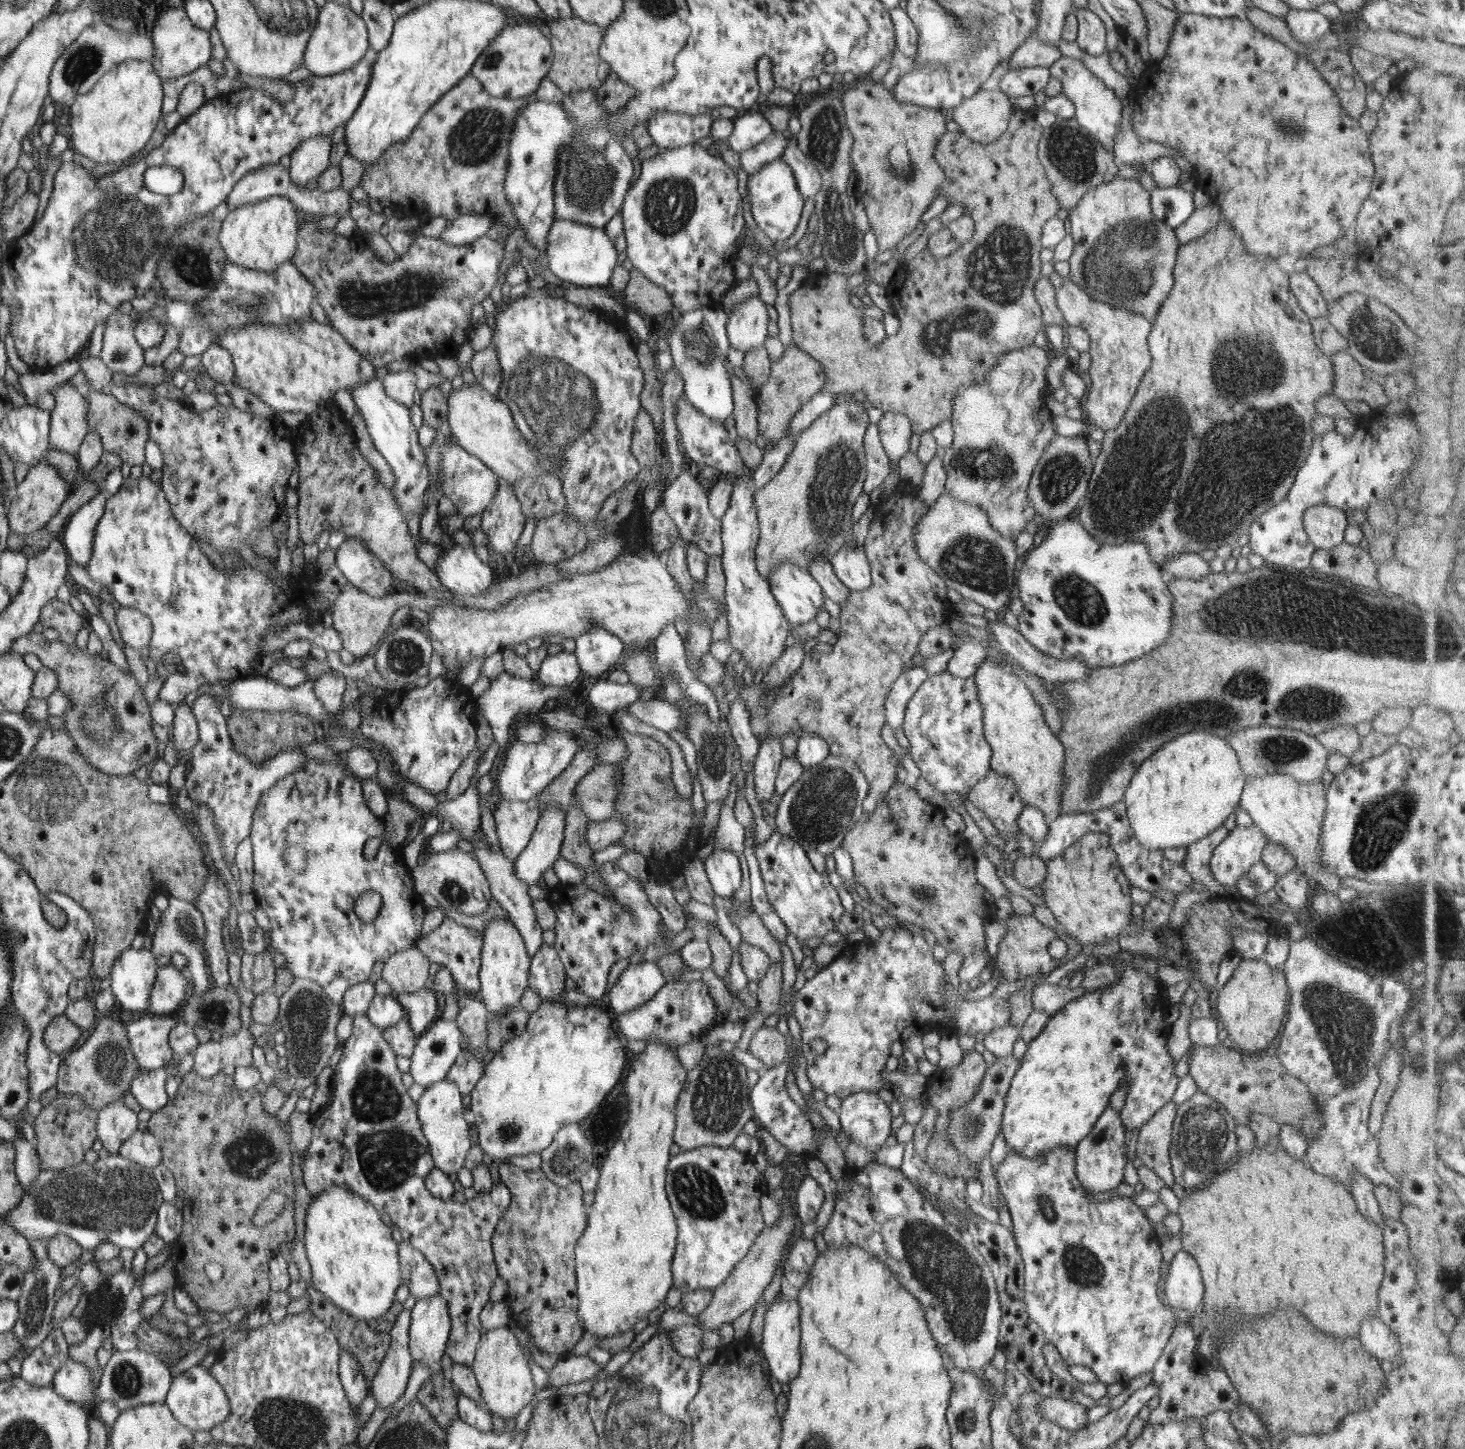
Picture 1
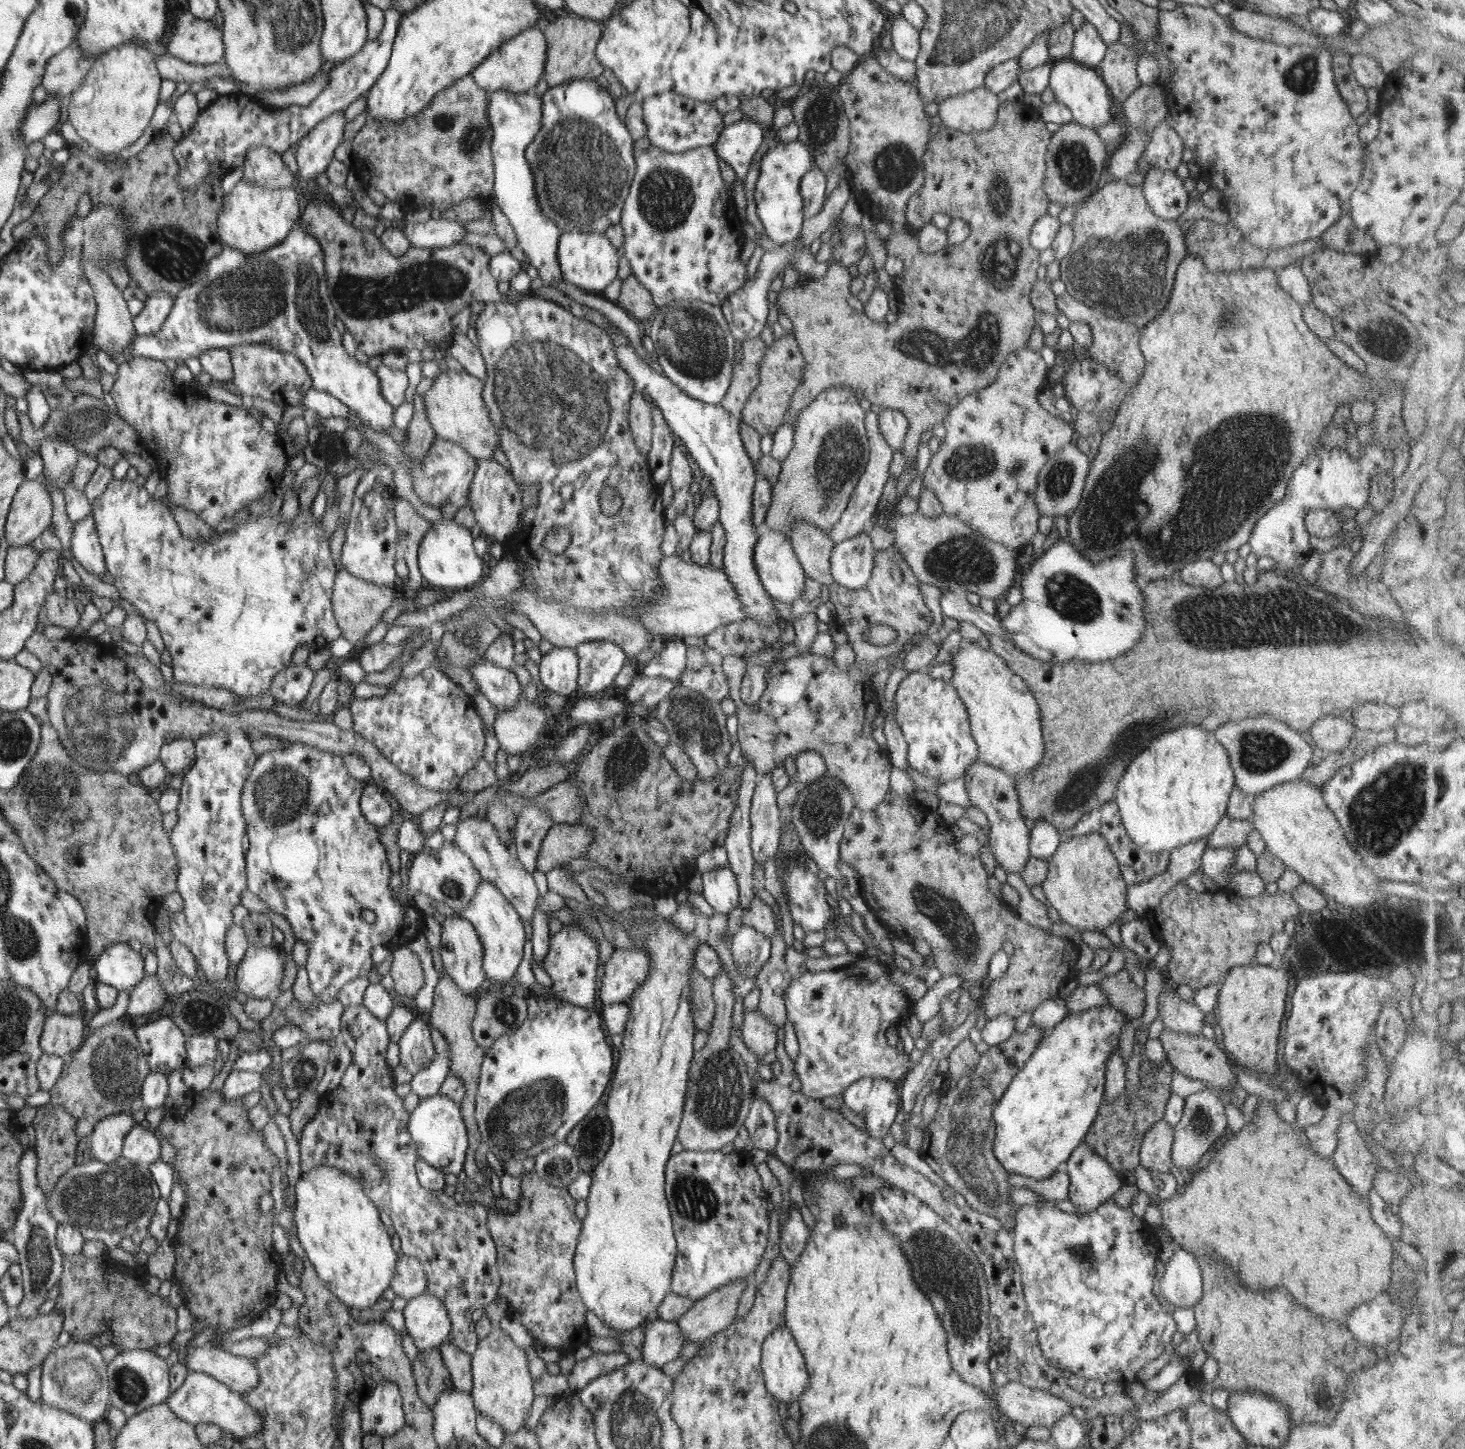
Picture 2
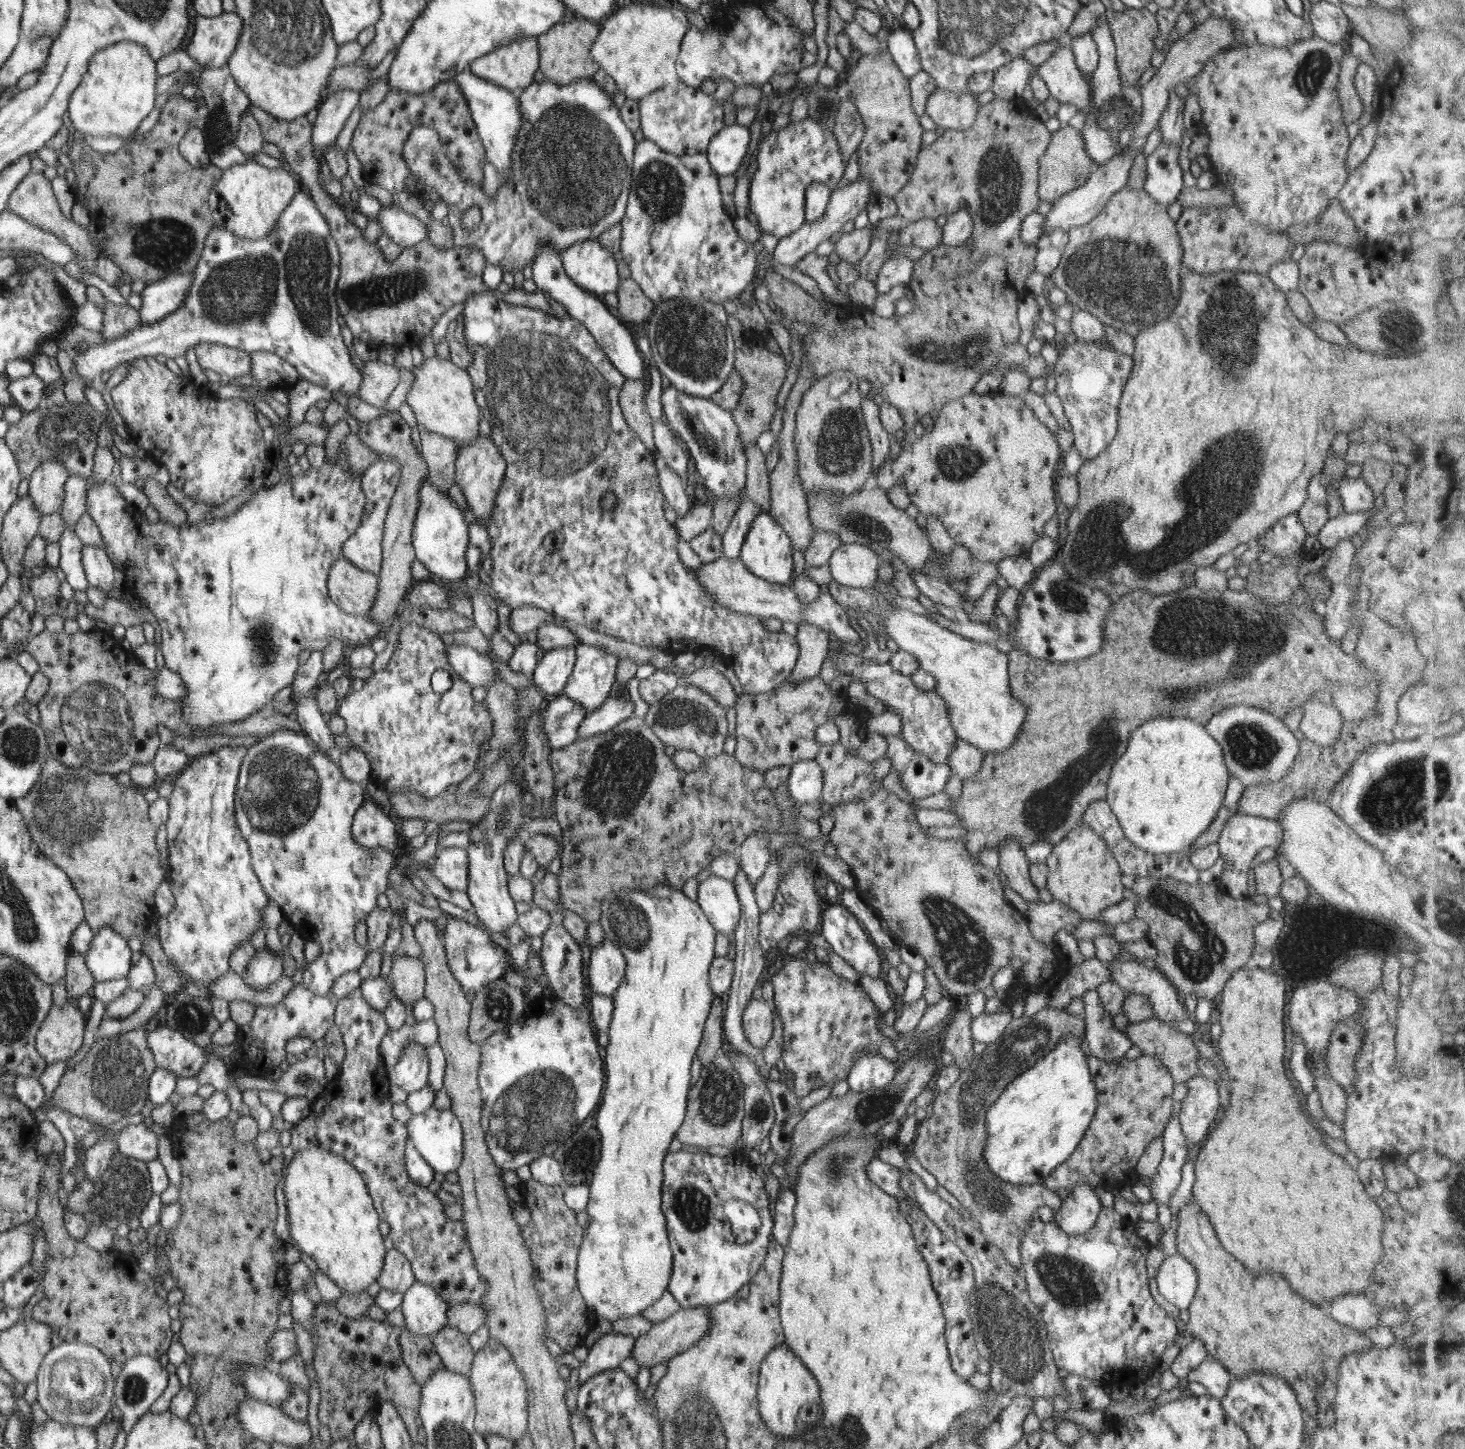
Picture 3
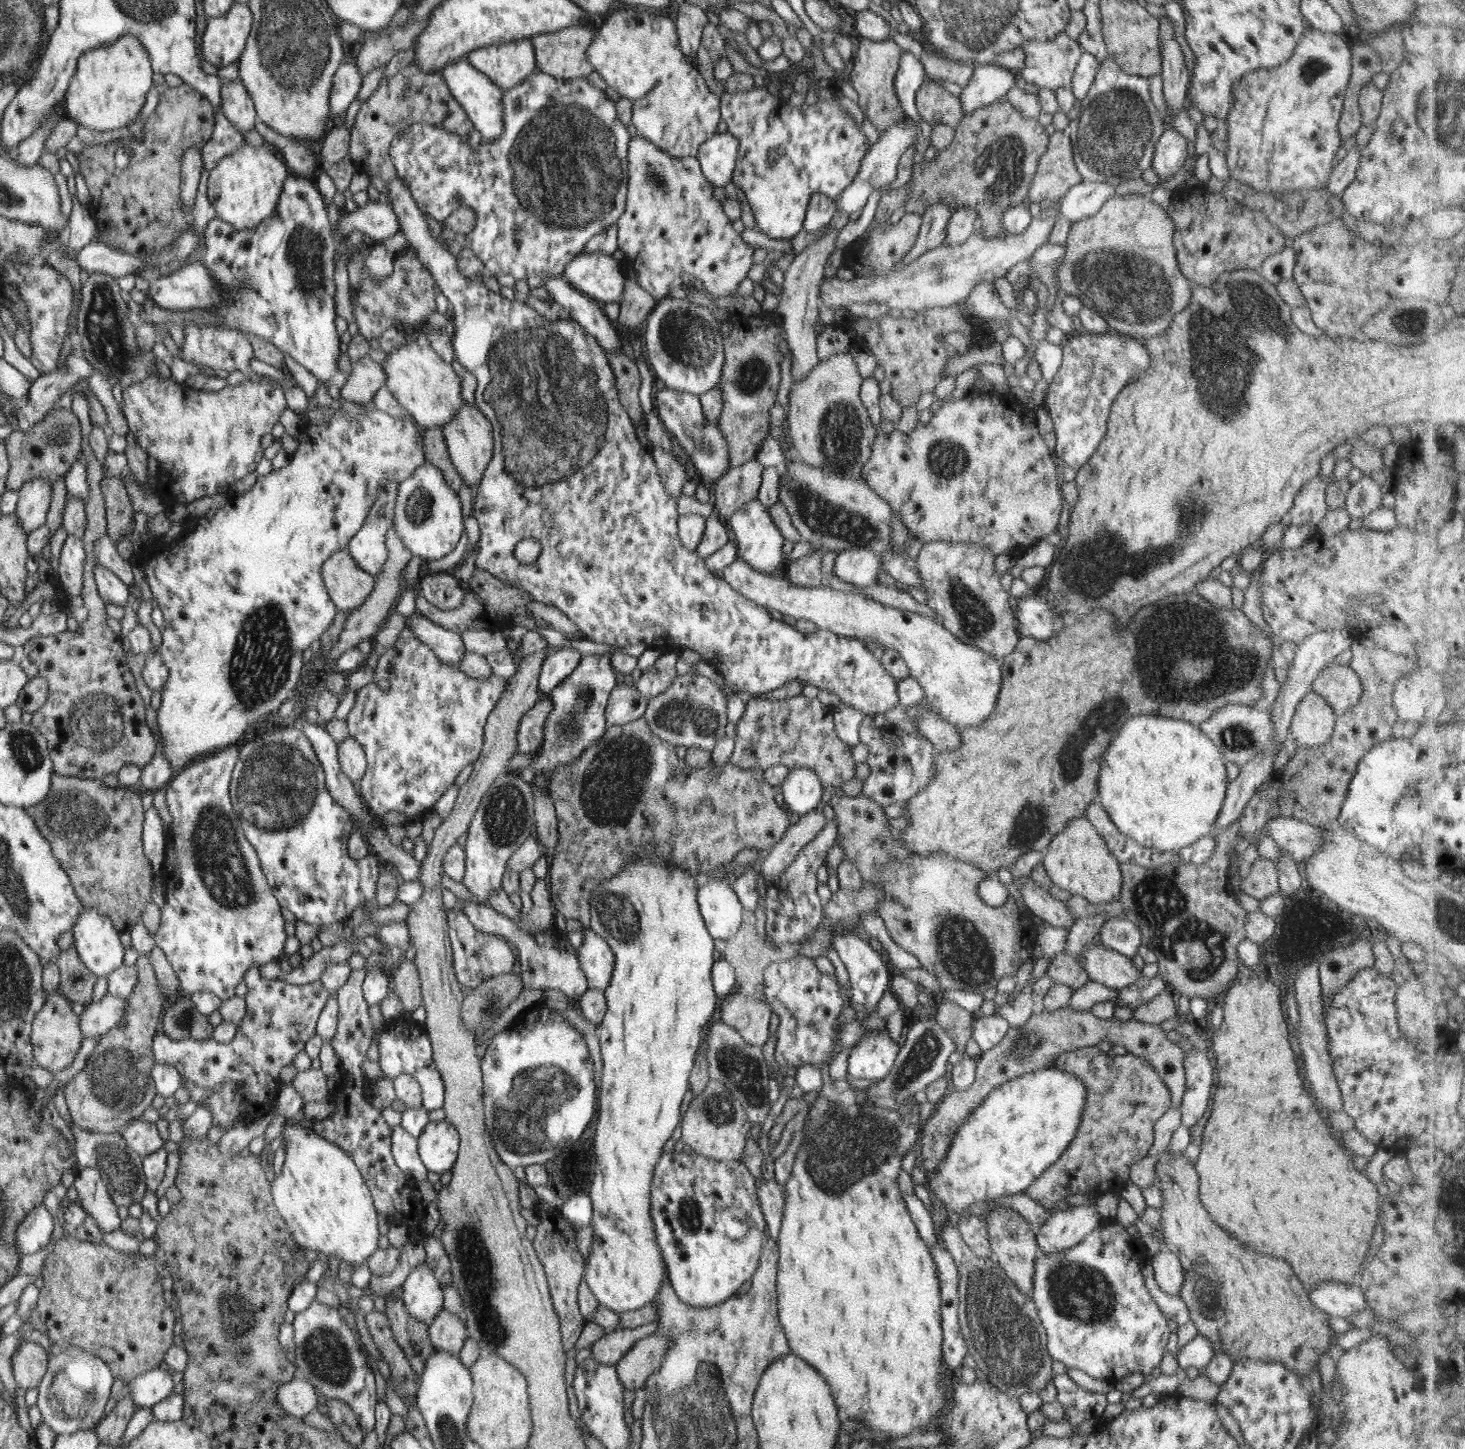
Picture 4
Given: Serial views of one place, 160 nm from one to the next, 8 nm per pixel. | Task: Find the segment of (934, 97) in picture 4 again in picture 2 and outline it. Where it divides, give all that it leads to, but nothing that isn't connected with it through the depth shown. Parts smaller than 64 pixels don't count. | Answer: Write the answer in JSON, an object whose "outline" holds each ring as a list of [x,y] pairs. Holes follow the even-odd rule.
{"outline":[[[985,86],[938,103],[937,121],[953,130],[990,131],[998,113],[998,95]]]}

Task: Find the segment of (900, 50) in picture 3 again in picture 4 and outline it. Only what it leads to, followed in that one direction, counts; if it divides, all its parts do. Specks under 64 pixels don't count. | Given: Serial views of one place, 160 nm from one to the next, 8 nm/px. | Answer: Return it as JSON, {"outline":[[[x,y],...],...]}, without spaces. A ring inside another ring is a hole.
{"outline":[[[902,50],[899,67],[895,76],[896,98],[908,118],[918,120],[916,93],[925,80],[925,68],[922,61],[908,50]]]}

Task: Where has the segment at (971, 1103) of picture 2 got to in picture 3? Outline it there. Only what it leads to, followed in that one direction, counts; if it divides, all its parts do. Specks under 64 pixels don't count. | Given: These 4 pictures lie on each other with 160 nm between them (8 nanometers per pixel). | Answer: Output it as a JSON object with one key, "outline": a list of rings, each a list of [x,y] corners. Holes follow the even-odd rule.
{"outline":[[[1044,1007],[1036,1015],[1025,1017],[1022,1015],[1013,1018],[1006,1027],[1000,1040],[990,1043],[986,1049],[975,1055],[970,1067],[961,1072],[958,1081],[949,1088],[947,1092],[941,1092],[934,1096],[934,1104],[929,1115],[918,1124],[915,1140],[913,1140],[913,1154],[921,1166],[930,1174],[933,1174],[940,1186],[944,1186],[968,1211],[974,1223],[980,1226],[982,1236],[986,1237],[992,1244],[996,1245],[1008,1262],[1022,1271],[1020,1243],[1021,1236],[1027,1232],[1029,1222],[1037,1216],[1038,1208],[1048,1206],[1052,1210],[1059,1210],[1063,1200],[1056,1192],[1046,1188],[1043,1184],[1013,1185],[999,1179],[987,1165],[983,1157],[984,1143],[986,1143],[986,1113],[990,1106],[1002,1095],[1006,1086],[1028,1068],[1034,1066],[1040,1058],[1044,1058],[1056,1046],[1062,1037],[1076,1035],[1083,1040],[1085,1036],[1085,1017],[1070,1014],[1065,1008],[1053,1009]]]}

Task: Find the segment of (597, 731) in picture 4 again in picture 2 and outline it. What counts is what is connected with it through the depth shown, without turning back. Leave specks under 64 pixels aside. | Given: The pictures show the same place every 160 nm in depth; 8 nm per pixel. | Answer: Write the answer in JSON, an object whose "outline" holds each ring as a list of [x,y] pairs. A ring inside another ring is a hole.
{"outline":[[[586,642],[575,650],[579,656],[579,696],[606,690],[628,661],[628,656],[612,642]]]}

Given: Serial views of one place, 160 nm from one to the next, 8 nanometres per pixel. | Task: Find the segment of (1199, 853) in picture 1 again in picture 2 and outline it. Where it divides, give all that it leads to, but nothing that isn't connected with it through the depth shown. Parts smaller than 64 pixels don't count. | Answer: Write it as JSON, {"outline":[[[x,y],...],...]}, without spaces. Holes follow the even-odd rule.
{"outline":[[[1227,814],[1216,825],[1216,828],[1207,836],[1206,848],[1212,847],[1240,847],[1247,844],[1246,838],[1254,828],[1250,819],[1232,819]]]}

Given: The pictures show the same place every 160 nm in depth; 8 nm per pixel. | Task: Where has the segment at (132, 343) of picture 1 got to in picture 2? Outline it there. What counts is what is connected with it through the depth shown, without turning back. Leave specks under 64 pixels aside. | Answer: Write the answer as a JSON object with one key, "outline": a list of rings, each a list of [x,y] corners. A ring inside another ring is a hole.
{"outline":[[[84,258],[83,267],[87,274],[88,282],[91,282],[91,286],[94,288],[95,298],[98,300],[98,316],[95,317],[93,344],[107,354],[121,356],[131,346],[137,335],[133,325],[133,316],[128,311],[128,305],[126,305],[126,300],[122,297],[122,291],[116,287],[108,273],[99,264]]]}

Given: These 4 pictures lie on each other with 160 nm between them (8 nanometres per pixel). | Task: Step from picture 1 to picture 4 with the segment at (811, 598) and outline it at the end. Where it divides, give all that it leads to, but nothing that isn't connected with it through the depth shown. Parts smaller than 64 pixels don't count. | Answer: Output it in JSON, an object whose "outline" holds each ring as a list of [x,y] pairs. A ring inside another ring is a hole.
{"outline":[[[758,498],[747,502],[728,518],[728,528],[737,545],[737,556],[762,574],[774,574],[782,568],[784,537],[774,524],[767,508]]]}

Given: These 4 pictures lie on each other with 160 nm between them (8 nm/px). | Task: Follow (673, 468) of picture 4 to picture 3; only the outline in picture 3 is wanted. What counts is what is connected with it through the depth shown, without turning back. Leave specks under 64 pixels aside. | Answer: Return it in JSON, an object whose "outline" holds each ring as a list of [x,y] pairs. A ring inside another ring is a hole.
{"outline":[[[659,455],[655,460],[655,465],[659,474],[659,485],[665,499],[668,500],[670,508],[676,512],[677,518],[682,518],[693,505],[690,497],[686,495],[686,479],[670,470],[666,461]]]}

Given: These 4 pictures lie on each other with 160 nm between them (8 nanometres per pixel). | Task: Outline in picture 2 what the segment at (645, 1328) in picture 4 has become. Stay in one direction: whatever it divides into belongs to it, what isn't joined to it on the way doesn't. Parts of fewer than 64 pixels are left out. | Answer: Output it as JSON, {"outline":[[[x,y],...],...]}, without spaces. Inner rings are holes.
{"outline":[[[622,1351],[593,1353],[592,1356],[576,1361],[570,1374],[567,1375],[568,1386],[573,1392],[581,1391],[591,1380],[612,1372],[629,1363],[629,1356]]]}

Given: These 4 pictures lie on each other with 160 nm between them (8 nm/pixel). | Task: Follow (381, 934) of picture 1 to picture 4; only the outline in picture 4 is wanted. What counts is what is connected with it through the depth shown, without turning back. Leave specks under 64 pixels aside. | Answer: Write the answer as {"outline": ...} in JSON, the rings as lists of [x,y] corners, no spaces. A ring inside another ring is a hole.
{"outline":[[[297,725],[265,730],[239,747],[239,757],[240,766],[235,766],[236,778],[231,778],[231,803],[241,825],[248,826],[248,842],[260,850],[263,873],[280,906],[290,910],[296,920],[321,927],[348,918],[348,914],[362,902],[374,900],[378,880],[377,856],[370,853],[361,859],[351,857],[348,838],[353,832],[353,816],[324,786],[318,755],[304,732]]]}

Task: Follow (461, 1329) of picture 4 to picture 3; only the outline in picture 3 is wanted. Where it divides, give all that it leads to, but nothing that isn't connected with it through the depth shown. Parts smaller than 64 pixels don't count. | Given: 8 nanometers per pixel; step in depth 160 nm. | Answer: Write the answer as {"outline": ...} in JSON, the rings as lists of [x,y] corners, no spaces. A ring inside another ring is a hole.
{"outline":[[[446,1324],[435,1334],[433,1344],[445,1368],[459,1371],[460,1374],[469,1374],[476,1353],[470,1347],[469,1335]]]}

